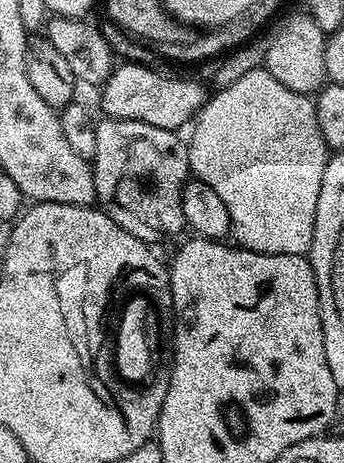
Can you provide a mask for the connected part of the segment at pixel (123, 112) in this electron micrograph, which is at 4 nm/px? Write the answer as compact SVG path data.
M118 64L105 80L100 93L102 114L105 117L151 123L151 127L174 131L180 130L180 125L188 126L207 100L207 92L199 82L188 81L185 77L168 77L145 65Z

